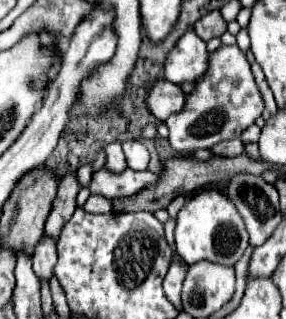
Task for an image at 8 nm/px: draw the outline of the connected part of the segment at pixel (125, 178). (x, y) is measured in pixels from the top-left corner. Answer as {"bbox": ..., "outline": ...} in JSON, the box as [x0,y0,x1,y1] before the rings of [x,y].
{"bbox":[89,168,157,198],"outline":[[[101,168],[89,186],[93,194],[101,194],[105,198],[125,198],[125,196],[135,196],[141,192],[141,188],[147,188],[149,184],[157,184],[157,174],[145,170],[145,172],[135,172],[135,170],[125,170],[123,174],[115,176]]]}

